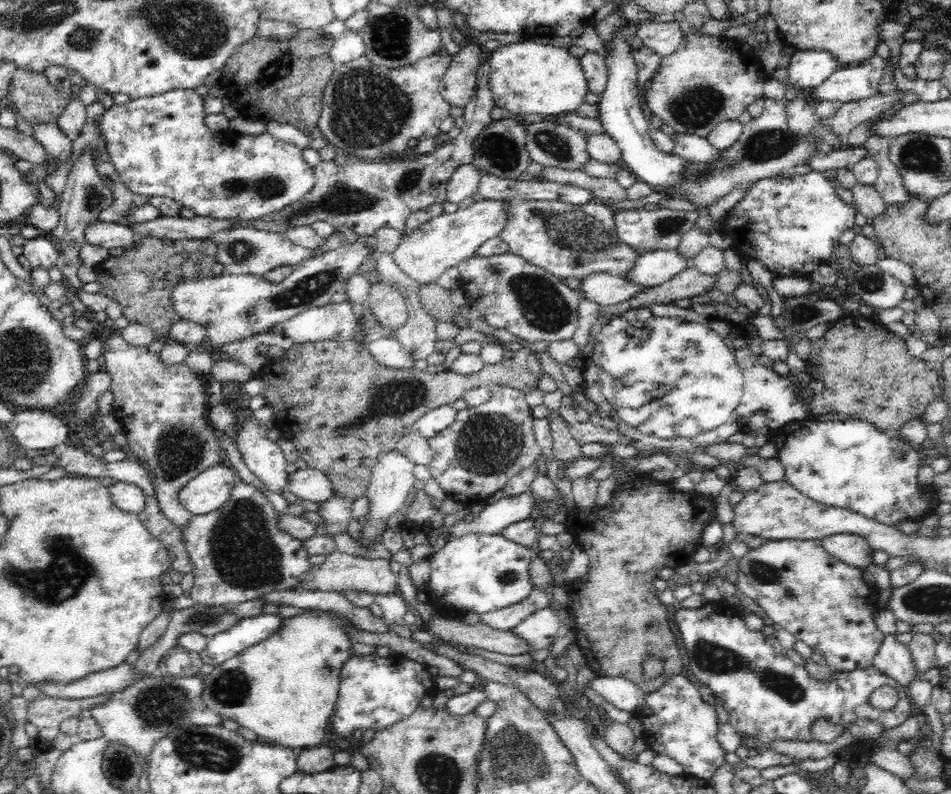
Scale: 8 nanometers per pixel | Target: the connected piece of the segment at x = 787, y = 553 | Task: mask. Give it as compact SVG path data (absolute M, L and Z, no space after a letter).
M798 539L766 541L742 556L738 566L736 587L766 611L772 622L780 624L782 629L792 633L796 640L805 642L808 647L822 654L832 671L853 672L874 666L873 662L879 654L884 634L874 624L879 592L866 584L862 575L864 569L830 556L820 541Z

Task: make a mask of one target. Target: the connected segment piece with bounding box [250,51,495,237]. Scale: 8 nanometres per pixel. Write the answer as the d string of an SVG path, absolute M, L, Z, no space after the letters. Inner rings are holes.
M488 51L478 65L476 90L463 107L464 126L456 138L437 146L434 152L414 160L394 160L388 164L378 160L358 160L348 166L336 166L333 161L321 161L313 168L315 186L307 196L276 212L250 220L250 227L285 233L289 228L311 226L312 222L324 220L334 230L338 227L350 227L360 237L374 235L380 227L390 227L401 232L409 230L411 226L406 226L406 222L413 213L445 201L448 180L459 166L474 161L476 138L494 122L491 118L495 100L489 87L489 56Z

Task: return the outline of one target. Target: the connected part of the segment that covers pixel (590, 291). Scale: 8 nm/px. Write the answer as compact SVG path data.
M597 272L580 279L581 296L601 307L624 302L644 289L647 287L606 272Z

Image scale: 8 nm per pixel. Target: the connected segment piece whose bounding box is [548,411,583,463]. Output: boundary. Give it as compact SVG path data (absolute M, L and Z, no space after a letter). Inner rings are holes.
M557 411L553 413L556 416L552 416L553 419L548 418L553 440L551 448L553 450L553 458L555 460L562 460L565 463L582 458L581 444L571 437L569 424L557 414Z

